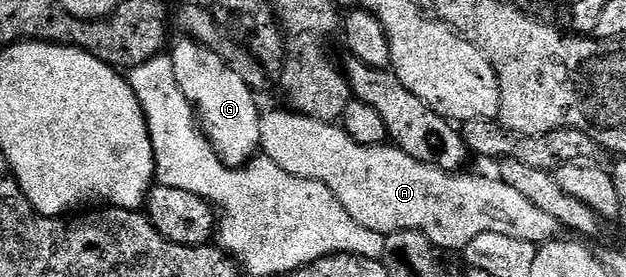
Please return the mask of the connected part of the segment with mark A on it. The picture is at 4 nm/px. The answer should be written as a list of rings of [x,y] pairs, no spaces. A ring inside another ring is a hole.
[[[293,111],[286,113],[262,113],[260,123],[260,149],[265,157],[272,159],[276,167],[288,171],[288,175],[296,175],[300,179],[308,179],[316,183],[324,183],[332,195],[360,223],[360,227],[368,227],[368,231],[376,231],[383,235],[396,231],[420,231],[428,235],[428,239],[439,250],[458,249],[464,251],[472,239],[479,235],[508,235],[508,239],[524,239],[524,243],[532,243],[539,247],[547,241],[559,236],[560,226],[552,215],[539,211],[529,199],[524,199],[508,183],[499,181],[497,176],[469,177],[466,171],[446,173],[436,165],[425,165],[412,159],[404,151],[393,144],[364,147],[353,141],[337,124],[329,121],[316,121],[311,117],[301,116]]]

